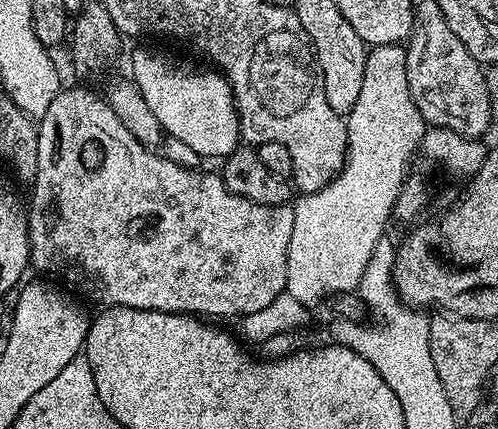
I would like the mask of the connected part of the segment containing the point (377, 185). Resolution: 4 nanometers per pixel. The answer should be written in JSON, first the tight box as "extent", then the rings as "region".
{"extent":[285,43,427,305],"region":[[[378,43],[376,45],[370,46],[368,48],[367,54],[365,56],[365,64],[363,65],[363,89],[359,93],[358,100],[355,101],[355,105],[351,110],[347,112],[347,118],[345,119],[345,128],[347,129],[347,145],[348,149],[345,151],[345,164],[343,165],[343,169],[338,171],[337,175],[334,179],[331,180],[330,183],[326,183],[323,189],[319,189],[318,191],[311,191],[305,194],[302,194],[300,198],[296,200],[292,204],[293,208],[293,216],[295,217],[295,225],[291,225],[291,245],[287,245],[287,281],[285,282],[285,290],[291,297],[295,297],[295,301],[299,301],[300,303],[304,303],[306,305],[314,305],[313,303],[317,303],[320,299],[325,299],[330,295],[330,297],[336,297],[339,295],[343,295],[346,293],[353,293],[358,290],[361,286],[361,278],[363,277],[363,269],[367,269],[367,261],[371,261],[371,253],[375,249],[375,245],[383,236],[386,234],[385,226],[388,225],[389,219],[391,220],[391,216],[393,215],[393,206],[395,205],[395,201],[397,200],[397,195],[401,191],[401,184],[405,182],[407,178],[407,172],[410,170],[409,162],[413,159],[413,154],[416,156],[418,154],[419,148],[421,146],[421,138],[425,136],[427,130],[427,124],[425,122],[425,118],[419,113],[419,109],[413,97],[411,95],[411,89],[407,83],[407,57],[405,56],[405,47],[402,46],[401,43]]]}

